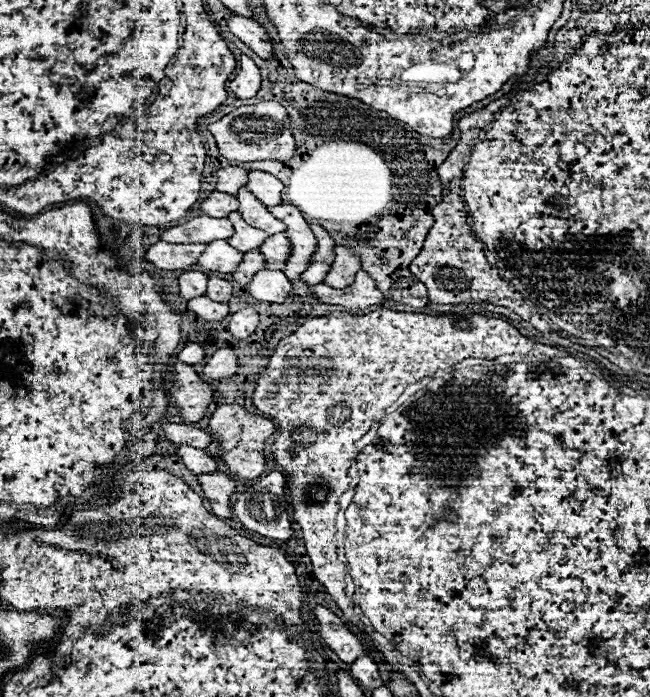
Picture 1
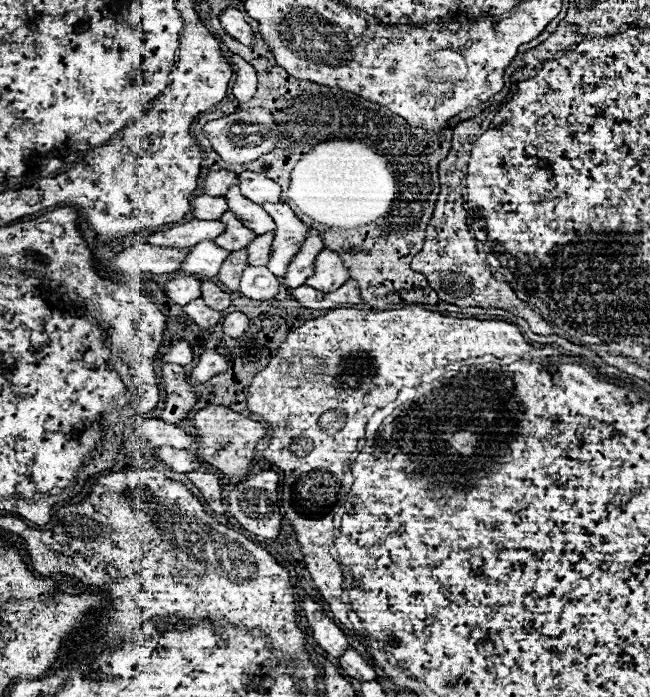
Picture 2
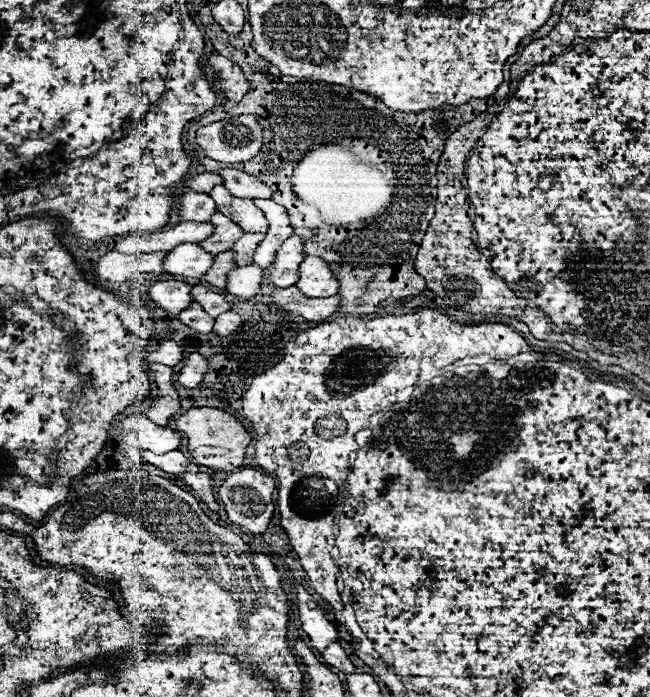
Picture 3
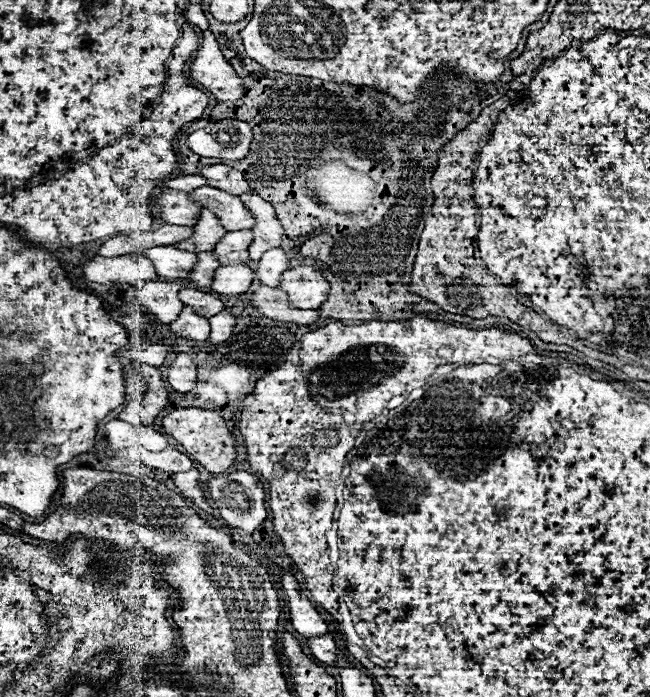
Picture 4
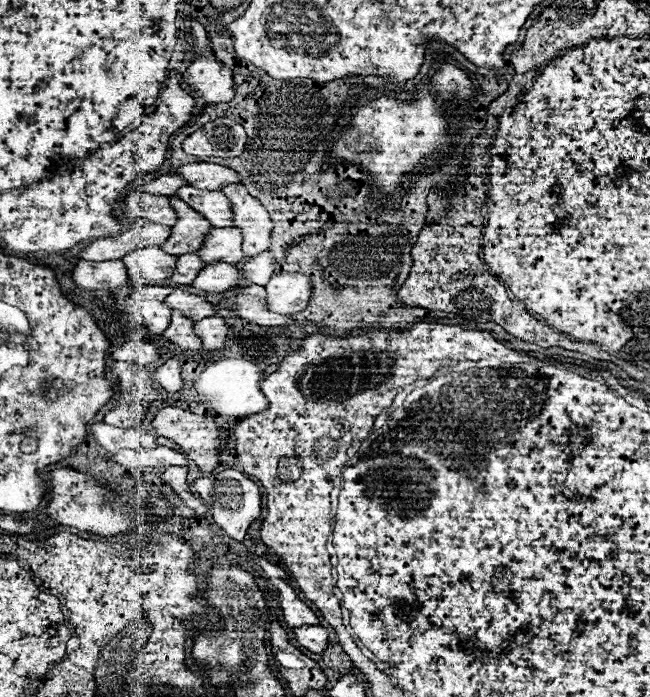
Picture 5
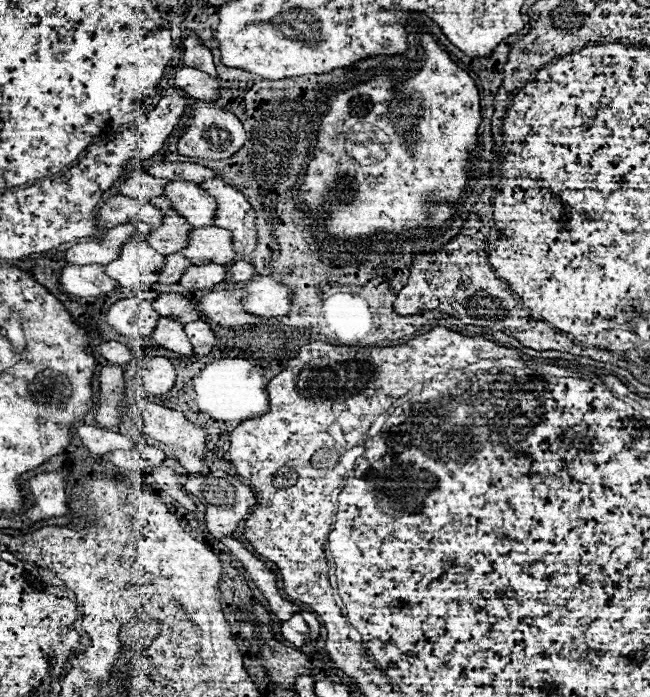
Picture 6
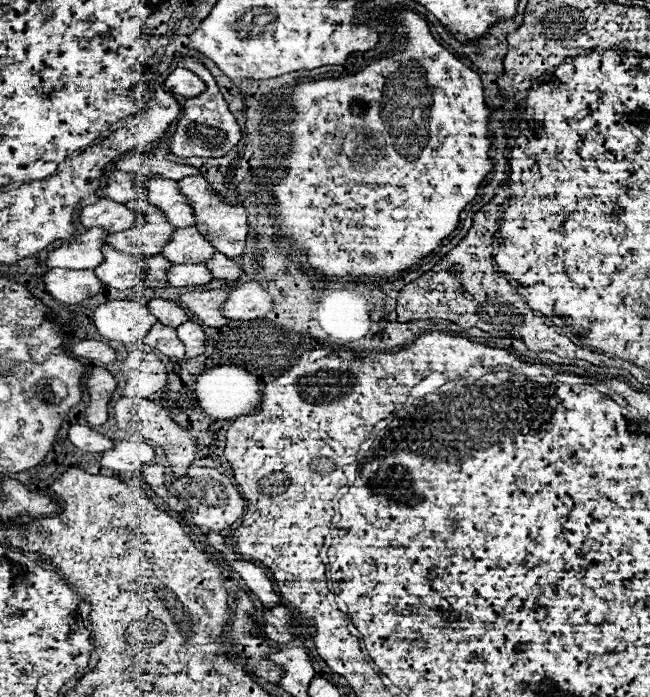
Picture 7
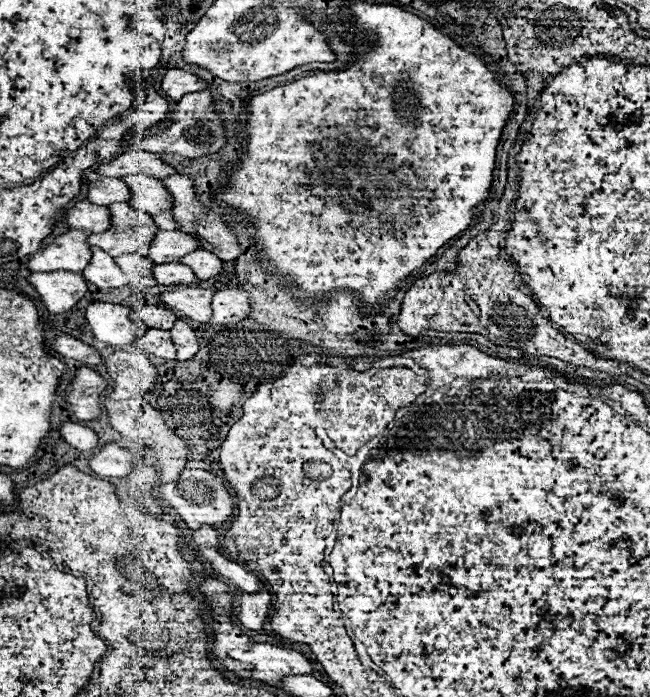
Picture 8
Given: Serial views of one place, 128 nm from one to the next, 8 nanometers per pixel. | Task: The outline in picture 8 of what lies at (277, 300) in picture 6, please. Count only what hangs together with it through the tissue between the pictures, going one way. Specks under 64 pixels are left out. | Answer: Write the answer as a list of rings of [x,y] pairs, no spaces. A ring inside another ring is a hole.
[[[220,290],[212,300],[212,320],[210,324],[236,324],[250,316],[252,304],[250,294],[244,290]]]

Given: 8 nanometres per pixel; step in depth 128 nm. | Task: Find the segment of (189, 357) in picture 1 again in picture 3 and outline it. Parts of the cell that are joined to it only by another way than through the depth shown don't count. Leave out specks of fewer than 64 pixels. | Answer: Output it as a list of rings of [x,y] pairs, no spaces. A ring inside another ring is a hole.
[[[166,340],[160,344],[158,350],[150,352],[146,356],[146,362],[148,364],[164,364],[164,366],[176,366],[178,362],[182,362],[184,354],[182,354],[182,348],[174,342],[174,340]]]

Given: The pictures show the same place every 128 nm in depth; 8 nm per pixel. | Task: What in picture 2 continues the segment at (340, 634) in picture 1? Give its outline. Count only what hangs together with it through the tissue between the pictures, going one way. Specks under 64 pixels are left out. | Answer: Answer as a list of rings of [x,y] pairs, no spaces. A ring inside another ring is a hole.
[[[312,600],[304,602],[304,610],[306,610],[306,618],[312,626],[314,638],[316,642],[333,657],[340,658],[346,650],[348,650],[348,640],[346,634],[342,632],[342,628],[338,628],[324,612],[324,608]]]

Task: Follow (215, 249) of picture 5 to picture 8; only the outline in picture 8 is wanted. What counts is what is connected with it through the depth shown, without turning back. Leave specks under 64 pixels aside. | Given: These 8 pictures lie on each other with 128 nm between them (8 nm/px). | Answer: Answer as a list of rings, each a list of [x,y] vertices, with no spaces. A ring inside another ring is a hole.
[[[158,232],[148,248],[148,258],[154,264],[170,264],[182,262],[182,256],[196,250],[200,250],[200,240],[196,240],[196,236],[188,232]]]

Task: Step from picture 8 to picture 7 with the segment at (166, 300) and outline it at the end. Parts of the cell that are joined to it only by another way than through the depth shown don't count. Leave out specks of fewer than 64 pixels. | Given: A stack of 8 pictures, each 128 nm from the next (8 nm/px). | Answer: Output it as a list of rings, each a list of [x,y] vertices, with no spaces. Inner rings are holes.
[[[194,290],[194,292],[182,294],[180,304],[188,312],[198,316],[204,326],[220,328],[230,322],[224,314],[220,314],[220,304],[224,304],[226,298],[228,298],[228,292],[224,290]]]

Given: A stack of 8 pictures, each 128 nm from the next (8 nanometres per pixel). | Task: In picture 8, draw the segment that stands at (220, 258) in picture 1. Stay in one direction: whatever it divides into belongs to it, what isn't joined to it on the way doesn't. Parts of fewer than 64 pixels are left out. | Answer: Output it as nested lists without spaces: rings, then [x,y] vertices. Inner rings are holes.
[[[92,246],[92,262],[82,274],[90,284],[96,284],[98,288],[120,288],[128,284],[128,276],[120,270],[114,258],[96,246]]]

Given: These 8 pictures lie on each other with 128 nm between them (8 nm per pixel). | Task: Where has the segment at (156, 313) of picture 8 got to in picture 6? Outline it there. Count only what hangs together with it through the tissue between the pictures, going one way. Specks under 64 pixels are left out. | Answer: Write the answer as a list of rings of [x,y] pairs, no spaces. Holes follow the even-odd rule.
[[[160,294],[154,304],[156,312],[160,316],[166,316],[166,318],[172,318],[172,320],[178,320],[182,324],[188,324],[192,320],[200,320],[202,314],[200,310],[196,308],[194,300],[192,298],[186,298],[182,294]]]

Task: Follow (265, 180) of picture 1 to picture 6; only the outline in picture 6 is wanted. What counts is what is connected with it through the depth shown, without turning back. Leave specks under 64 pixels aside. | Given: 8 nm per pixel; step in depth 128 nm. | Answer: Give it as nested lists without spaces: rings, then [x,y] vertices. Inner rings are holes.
[[[162,162],[156,166],[148,166],[146,170],[154,178],[184,180],[184,182],[194,182],[194,184],[202,184],[204,180],[218,178],[218,172],[214,168],[206,168],[192,162]]]

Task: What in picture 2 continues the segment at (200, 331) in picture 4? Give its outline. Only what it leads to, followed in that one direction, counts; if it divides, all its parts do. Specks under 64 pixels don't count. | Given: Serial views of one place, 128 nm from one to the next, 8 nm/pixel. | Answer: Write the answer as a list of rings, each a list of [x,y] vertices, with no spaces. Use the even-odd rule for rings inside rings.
[[[200,298],[188,302],[188,304],[184,306],[184,312],[186,312],[200,328],[210,328],[210,326],[218,324],[218,320],[222,318],[222,312],[216,312],[216,310],[208,308],[208,306],[204,304],[204,300],[200,300]]]

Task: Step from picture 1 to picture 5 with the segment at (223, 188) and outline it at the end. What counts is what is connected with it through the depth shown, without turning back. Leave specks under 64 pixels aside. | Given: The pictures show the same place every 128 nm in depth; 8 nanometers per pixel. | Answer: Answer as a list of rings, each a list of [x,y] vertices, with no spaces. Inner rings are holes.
[[[164,174],[164,176],[158,176],[156,180],[148,182],[144,186],[146,192],[150,194],[162,194],[162,196],[174,196],[178,192],[178,188],[182,188],[184,184],[188,184],[182,176],[172,176],[172,174]]]

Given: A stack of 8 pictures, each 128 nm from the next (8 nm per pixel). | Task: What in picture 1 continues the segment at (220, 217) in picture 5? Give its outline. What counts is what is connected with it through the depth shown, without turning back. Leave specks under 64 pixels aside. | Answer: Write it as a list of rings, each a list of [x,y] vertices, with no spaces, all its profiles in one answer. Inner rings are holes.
[[[240,188],[238,192],[238,200],[240,200],[240,214],[242,218],[252,224],[254,228],[260,228],[268,234],[276,234],[276,232],[284,232],[284,222],[276,220],[264,204],[260,204],[260,200],[256,200],[256,196],[252,196],[252,192],[248,192],[246,188]]]

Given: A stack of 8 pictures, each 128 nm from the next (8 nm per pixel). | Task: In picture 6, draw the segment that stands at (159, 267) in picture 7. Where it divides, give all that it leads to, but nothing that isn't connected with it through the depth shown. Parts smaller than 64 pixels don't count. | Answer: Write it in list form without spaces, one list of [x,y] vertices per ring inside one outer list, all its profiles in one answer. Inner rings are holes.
[[[180,252],[166,256],[166,264],[164,264],[162,272],[160,272],[158,282],[160,284],[178,284],[180,278],[184,276],[184,272],[188,270],[188,266],[190,266],[190,262]]]

